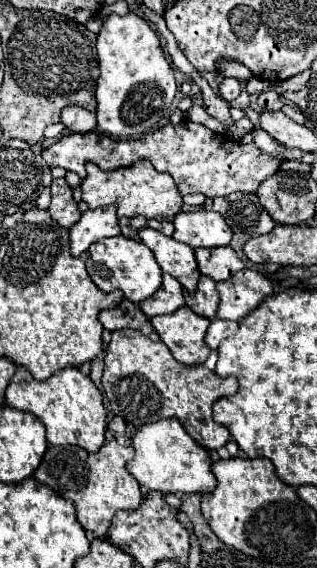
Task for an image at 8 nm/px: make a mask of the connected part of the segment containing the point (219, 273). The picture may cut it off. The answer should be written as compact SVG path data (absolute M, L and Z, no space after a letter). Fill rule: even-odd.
M216 247L216 249L196 249L196 261L202 275L212 277L214 281L226 281L240 269L244 263L236 255L232 247Z

